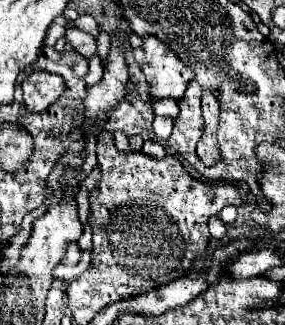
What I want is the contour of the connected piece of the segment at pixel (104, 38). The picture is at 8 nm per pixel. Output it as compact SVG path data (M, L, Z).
M100 26L98 27L98 36L96 38L96 41L97 41L96 53L99 55L102 61L102 66L105 67L110 49L110 36L104 30L102 30Z

